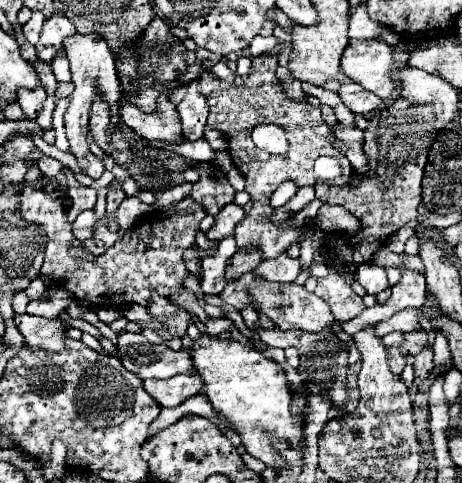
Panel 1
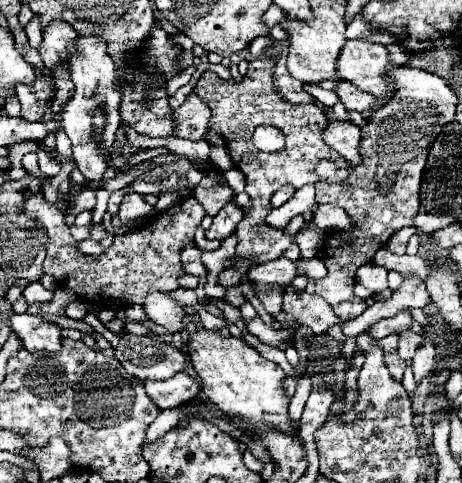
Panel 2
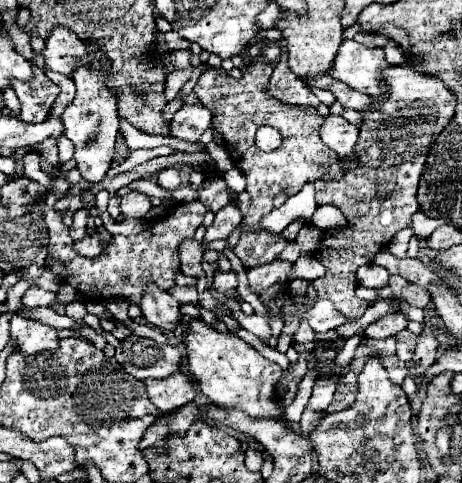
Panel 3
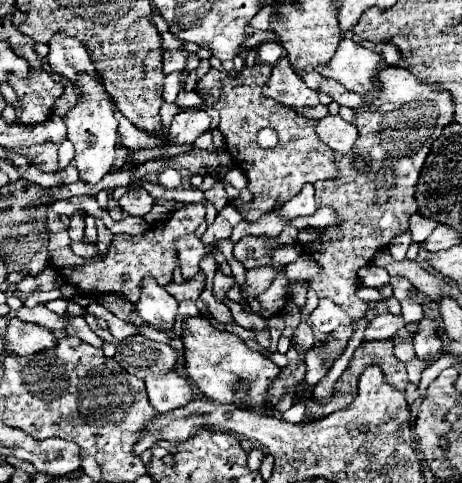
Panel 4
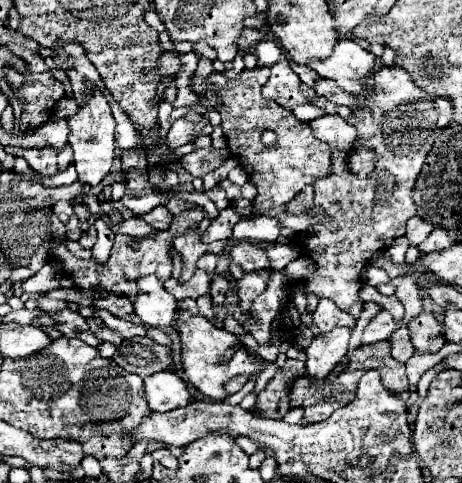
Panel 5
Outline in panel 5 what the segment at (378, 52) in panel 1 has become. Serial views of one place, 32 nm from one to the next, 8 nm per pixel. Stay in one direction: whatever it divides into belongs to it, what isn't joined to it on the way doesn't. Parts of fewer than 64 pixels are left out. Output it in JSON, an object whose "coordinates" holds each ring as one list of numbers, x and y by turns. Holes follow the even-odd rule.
{"coordinates":[[350,38,338,40,330,58,310,64,322,78,334,80,340,88,352,94,364,94,370,88,376,66,378,58]]}

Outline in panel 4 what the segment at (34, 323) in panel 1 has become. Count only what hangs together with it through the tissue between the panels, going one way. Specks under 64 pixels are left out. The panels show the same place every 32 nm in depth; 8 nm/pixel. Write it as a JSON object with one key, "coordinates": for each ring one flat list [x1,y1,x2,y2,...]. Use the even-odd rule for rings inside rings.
{"coordinates":[[12,318,8,322,6,346,4,346,8,354,30,356,54,346,56,346,56,336,50,328,32,322,22,322,20,318]]}

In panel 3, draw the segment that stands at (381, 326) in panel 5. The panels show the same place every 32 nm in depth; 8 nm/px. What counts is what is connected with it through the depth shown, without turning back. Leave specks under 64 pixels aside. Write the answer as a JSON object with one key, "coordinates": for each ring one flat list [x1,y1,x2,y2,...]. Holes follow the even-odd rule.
{"coordinates":[[396,312,396,316,390,314,390,316,384,316,384,318,380,318,378,322,370,324,368,330,364,330,364,334,366,334,368,338,388,338,388,336,398,334,400,330,406,330,408,322,410,322,410,320,408,320,402,312]]}

